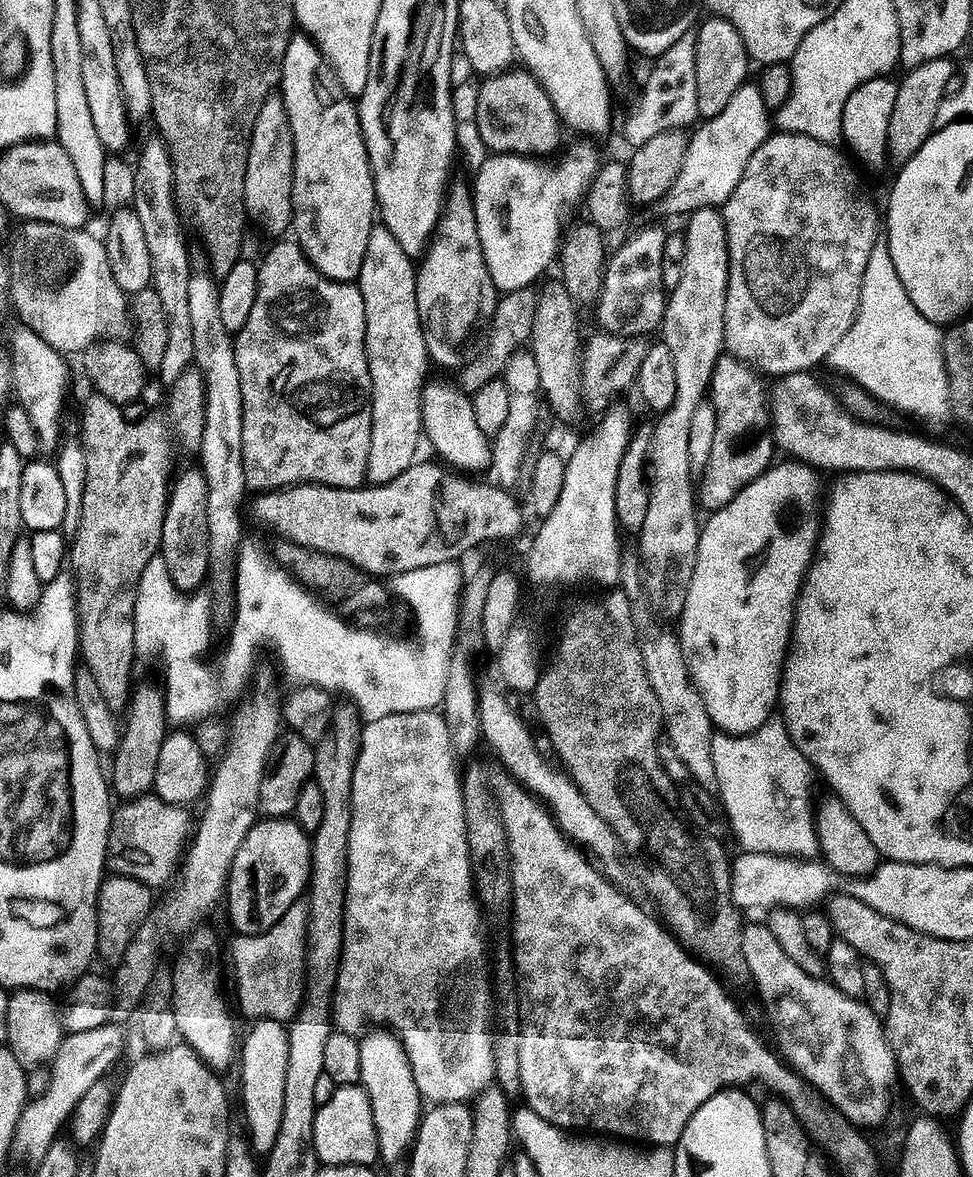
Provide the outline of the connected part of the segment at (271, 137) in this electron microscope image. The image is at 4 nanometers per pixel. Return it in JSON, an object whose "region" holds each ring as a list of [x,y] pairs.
{"region":[[[274,94],[266,98],[262,106],[262,114],[256,123],[256,133],[250,146],[250,158],[246,166],[246,194],[244,202],[249,217],[258,219],[264,223],[264,228],[268,232],[273,232],[276,238],[283,237],[284,231],[292,228],[292,195],[294,194],[294,178],[296,177],[296,143],[290,130],[290,122],[286,114],[284,97]]]}

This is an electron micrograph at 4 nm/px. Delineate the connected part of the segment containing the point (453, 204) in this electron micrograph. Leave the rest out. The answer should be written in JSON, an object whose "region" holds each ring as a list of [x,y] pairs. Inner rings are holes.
{"region":[[[453,183],[448,189],[444,214],[440,227],[432,242],[428,255],[419,265],[416,274],[416,297],[420,321],[424,327],[424,337],[428,347],[428,355],[444,368],[456,368],[460,364],[460,347],[468,340],[468,335],[476,328],[476,323],[484,315],[495,313],[498,303],[498,289],[492,280],[488,263],[484,257],[482,238],[478,234],[476,221],[476,198],[471,187]]]}

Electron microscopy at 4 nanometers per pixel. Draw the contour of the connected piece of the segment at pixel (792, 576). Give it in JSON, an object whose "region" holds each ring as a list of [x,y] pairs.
{"region":[[[777,463],[775,466],[768,469],[763,476],[759,476],[755,482],[750,486],[746,486],[746,490],[742,490],[738,494],[738,498],[734,498],[734,502],[730,502],[730,506],[723,508],[721,512],[711,513],[707,517],[706,523],[703,525],[700,534],[700,545],[698,546],[698,562],[696,563],[696,569],[694,570],[694,578],[690,582],[690,590],[688,591],[688,597],[686,598],[686,606],[684,607],[684,615],[679,617],[678,624],[680,624],[679,635],[682,637],[682,645],[684,650],[684,655],[687,657],[688,667],[691,669],[692,681],[695,684],[698,691],[701,692],[702,702],[706,706],[706,710],[710,714],[710,718],[714,723],[715,727],[719,729],[721,733],[727,734],[729,736],[749,736],[752,733],[759,731],[769,720],[774,716],[777,708],[772,704],[772,696],[780,696],[780,693],[776,690],[776,680],[780,681],[782,684],[784,682],[784,669],[780,666],[780,660],[787,663],[790,652],[784,649],[784,643],[793,643],[794,640],[794,629],[796,626],[796,605],[800,603],[800,589],[804,587],[805,579],[808,575],[808,569],[812,567],[813,560],[816,559],[818,555],[818,545],[820,542],[820,537],[822,535],[822,502],[820,506],[820,499],[825,499],[826,488],[820,485],[820,476],[812,468],[807,468],[804,464],[780,464]]]}

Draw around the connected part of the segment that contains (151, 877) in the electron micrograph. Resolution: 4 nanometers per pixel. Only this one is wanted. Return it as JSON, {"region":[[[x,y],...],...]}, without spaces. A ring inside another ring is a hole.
{"region":[[[142,795],[125,803],[117,811],[112,826],[111,843],[125,848],[132,857],[128,860],[129,877],[133,877],[148,888],[158,890],[173,883],[181,871],[186,849],[194,835],[194,818],[187,807],[168,805],[158,795]]]}

